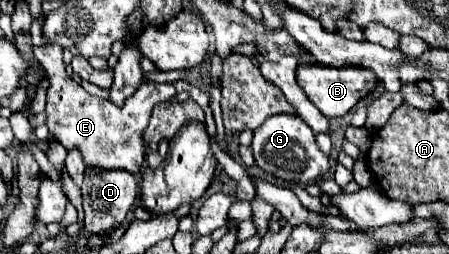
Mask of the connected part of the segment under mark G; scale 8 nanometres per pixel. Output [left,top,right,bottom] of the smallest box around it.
[253,114,329,184]

